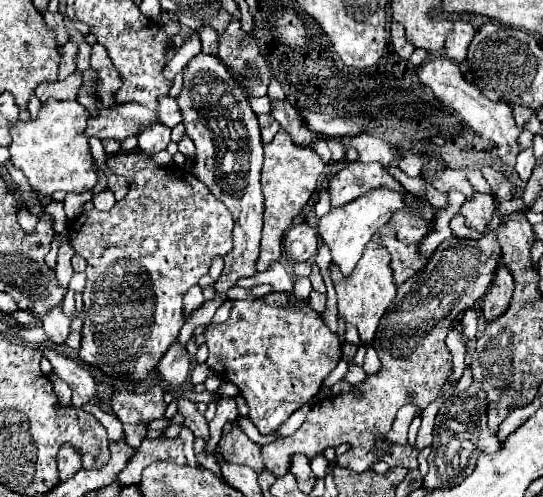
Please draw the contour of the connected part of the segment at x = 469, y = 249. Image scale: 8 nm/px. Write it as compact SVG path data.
M489 232L481 240L467 240L457 236L443 240L429 258L427 266L417 272L417 276L411 276L405 284L397 286L397 296L393 298L393 304L385 310L385 316L381 316L381 324L377 326L377 336L373 340L373 346L381 360L379 372L369 374L363 382L355 384L351 392L339 396L341 400L345 400L345 408L351 410L351 418L337 418L335 396L323 398L311 408L303 426L293 436L279 438L263 446L265 466L275 476L283 476L289 468L289 456L293 454L305 454L313 458L317 454L323 454L329 446L337 448L341 444L351 444L349 451L337 457L339 466L363 472L370 470L371 462L383 460L391 468L417 468L415 448L391 444L391 450L379 452L375 448L375 442L385 440L385 432L391 430L395 412L403 404L411 402L419 408L425 408L443 390L453 368L445 338L453 324L461 320L465 308L473 308L475 302L487 292L499 264L499 256L501 248L493 232Z

